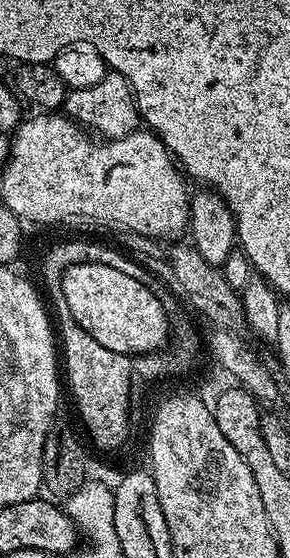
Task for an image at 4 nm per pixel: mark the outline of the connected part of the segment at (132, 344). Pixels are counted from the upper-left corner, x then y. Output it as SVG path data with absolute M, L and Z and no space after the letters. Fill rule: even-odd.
M80 262L65 271L58 293L64 296L61 297L62 303L70 309L70 315L80 324L82 331L86 331L99 345L110 351L125 355L153 353L163 350L169 340L168 319L162 303L138 279L125 272L100 263Z

